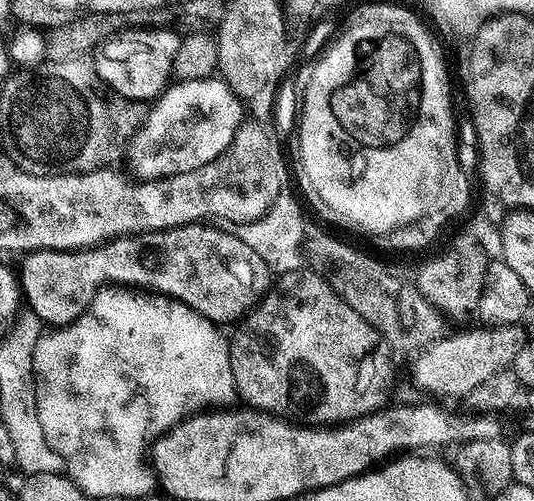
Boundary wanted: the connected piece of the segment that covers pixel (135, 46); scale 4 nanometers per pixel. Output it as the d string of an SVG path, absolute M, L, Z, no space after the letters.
M124 29L103 40L96 51L92 52L91 62L99 77L110 91L119 93L128 99L153 101L165 90L171 70L173 57L177 52L181 39L178 32L172 29Z

